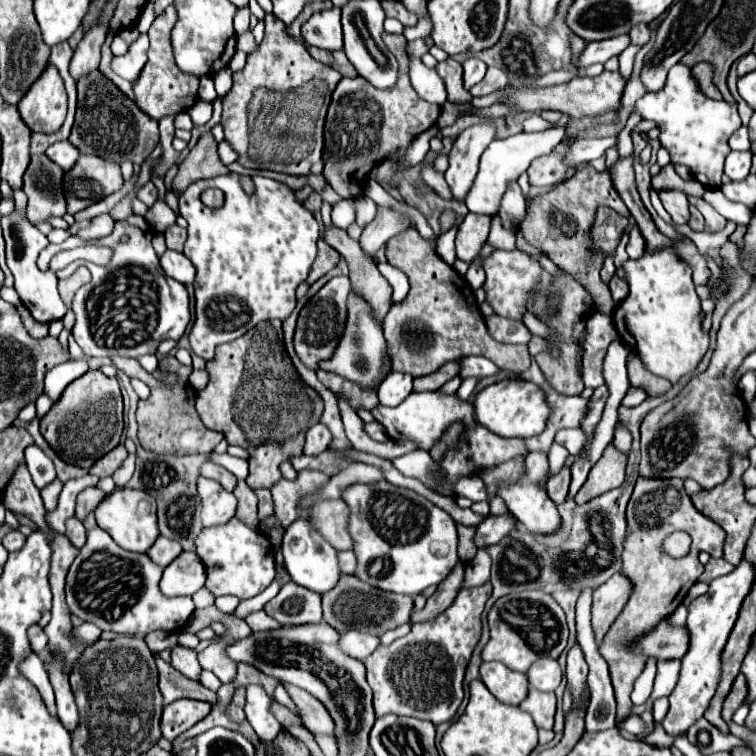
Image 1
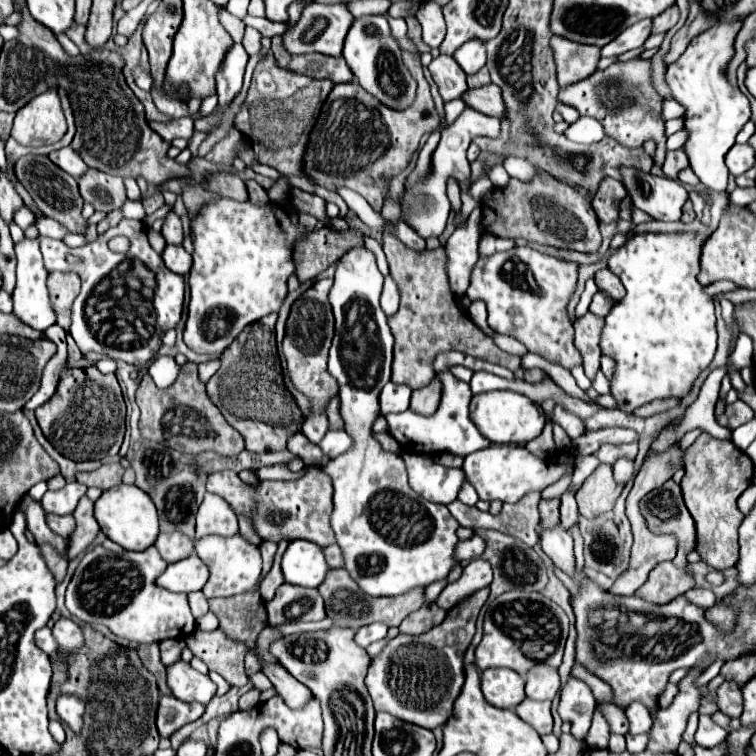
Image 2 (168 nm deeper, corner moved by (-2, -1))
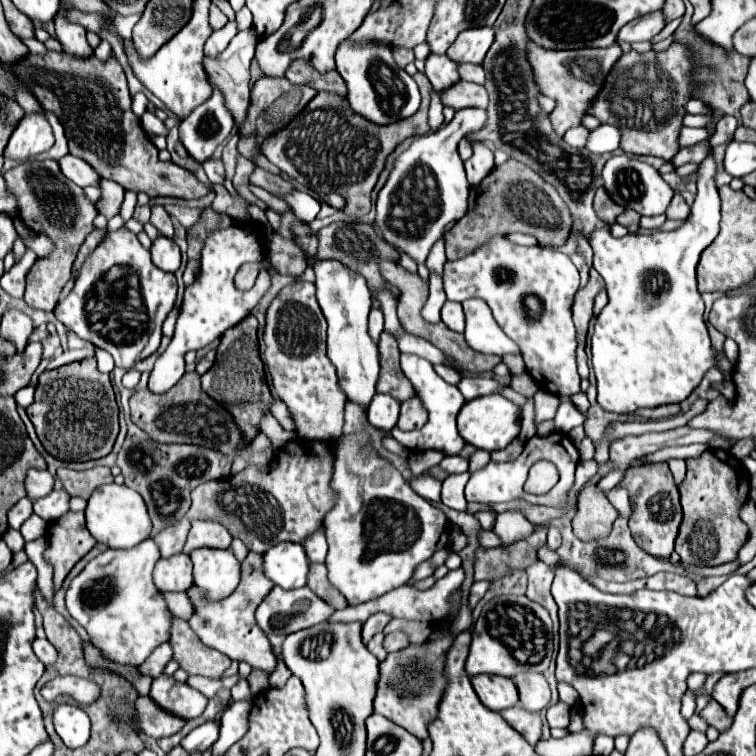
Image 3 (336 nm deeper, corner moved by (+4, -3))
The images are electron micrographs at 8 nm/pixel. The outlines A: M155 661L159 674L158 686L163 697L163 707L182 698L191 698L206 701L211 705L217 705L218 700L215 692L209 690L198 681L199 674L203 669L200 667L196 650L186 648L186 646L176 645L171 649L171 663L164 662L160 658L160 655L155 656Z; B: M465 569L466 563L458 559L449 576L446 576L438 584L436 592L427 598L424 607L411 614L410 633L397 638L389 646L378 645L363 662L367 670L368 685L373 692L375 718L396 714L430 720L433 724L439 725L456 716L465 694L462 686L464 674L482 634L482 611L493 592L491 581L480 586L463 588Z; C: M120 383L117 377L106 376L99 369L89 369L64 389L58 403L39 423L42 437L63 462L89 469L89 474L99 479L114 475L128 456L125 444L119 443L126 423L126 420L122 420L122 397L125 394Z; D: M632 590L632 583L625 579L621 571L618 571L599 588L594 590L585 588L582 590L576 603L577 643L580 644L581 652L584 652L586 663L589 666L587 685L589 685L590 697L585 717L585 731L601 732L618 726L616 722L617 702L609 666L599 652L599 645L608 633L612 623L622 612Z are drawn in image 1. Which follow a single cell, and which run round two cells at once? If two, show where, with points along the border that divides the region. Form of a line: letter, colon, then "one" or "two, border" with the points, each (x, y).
A: two, border (171, 663), (183, 675), (197, 681)
B: two, border (462, 587), (457, 592), (453, 602), (435, 617), (411, 623)
C: two, border (119, 443), (101, 455), (88, 468)
D: two, border (593, 590), (590, 605), (590, 625), (594, 640), (598, 645)

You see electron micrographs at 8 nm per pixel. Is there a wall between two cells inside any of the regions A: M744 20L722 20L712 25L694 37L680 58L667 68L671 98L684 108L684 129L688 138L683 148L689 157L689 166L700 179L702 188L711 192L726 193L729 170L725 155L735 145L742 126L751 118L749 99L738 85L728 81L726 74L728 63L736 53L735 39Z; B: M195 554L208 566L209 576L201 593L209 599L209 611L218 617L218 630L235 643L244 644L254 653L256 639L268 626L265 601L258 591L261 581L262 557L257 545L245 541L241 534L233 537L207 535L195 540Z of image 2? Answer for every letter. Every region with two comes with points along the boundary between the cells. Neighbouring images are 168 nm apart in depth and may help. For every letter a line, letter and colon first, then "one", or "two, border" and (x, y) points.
A: one
B: two, border (257, 589), (231, 596), (213, 597), (209, 600)

